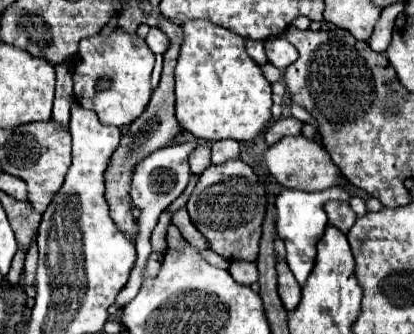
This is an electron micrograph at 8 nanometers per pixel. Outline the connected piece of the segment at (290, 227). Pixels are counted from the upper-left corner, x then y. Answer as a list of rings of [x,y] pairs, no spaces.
[[[341,185],[325,189],[321,193],[283,189],[277,195],[277,235],[283,241],[275,235],[275,257],[285,259],[285,249],[287,249],[287,263],[289,263],[291,271],[295,273],[295,279],[299,281],[299,285],[305,285],[307,275],[311,273],[313,263],[315,263],[315,247],[317,247],[319,239],[323,237],[323,233],[325,233],[325,229],[329,225],[327,215],[323,211],[323,203],[329,201],[329,199],[343,199],[343,201],[347,201],[347,197],[349,197],[349,193]]]

